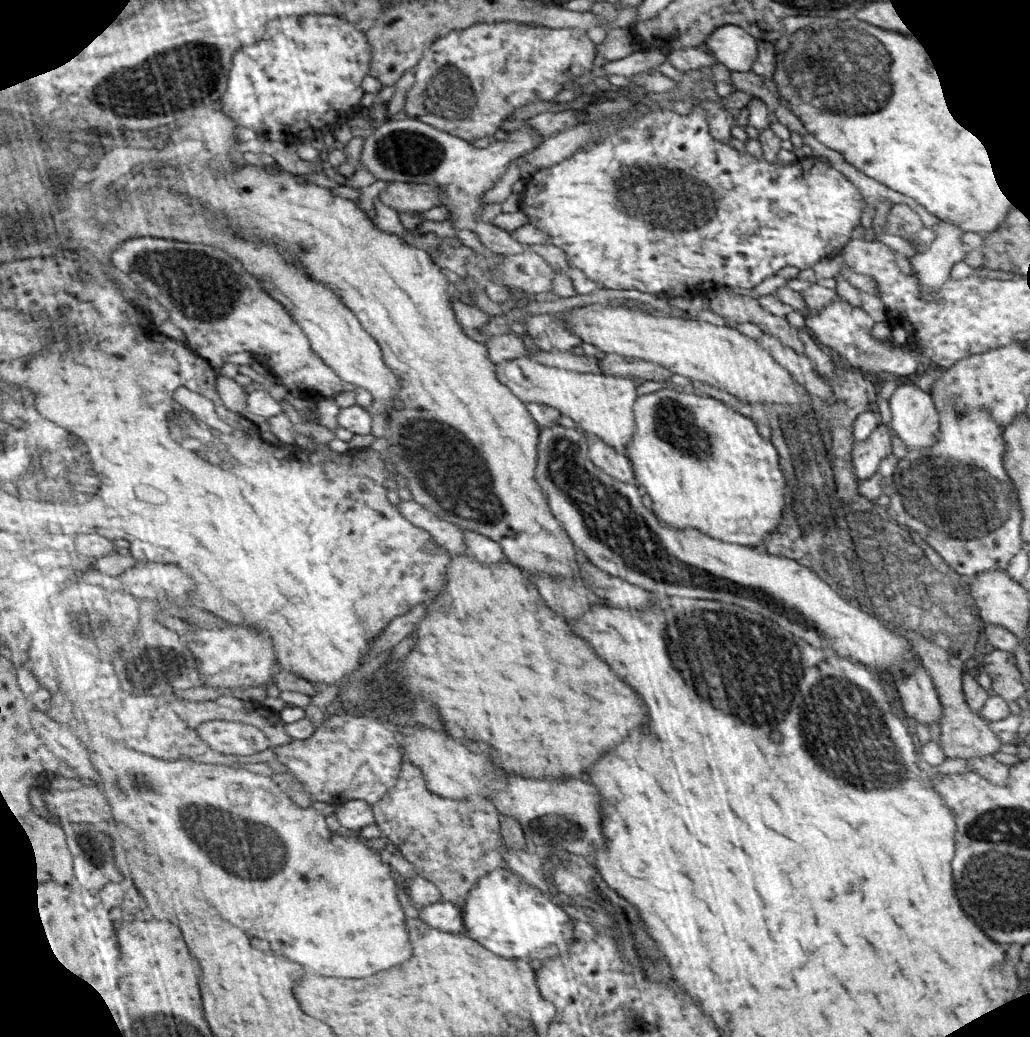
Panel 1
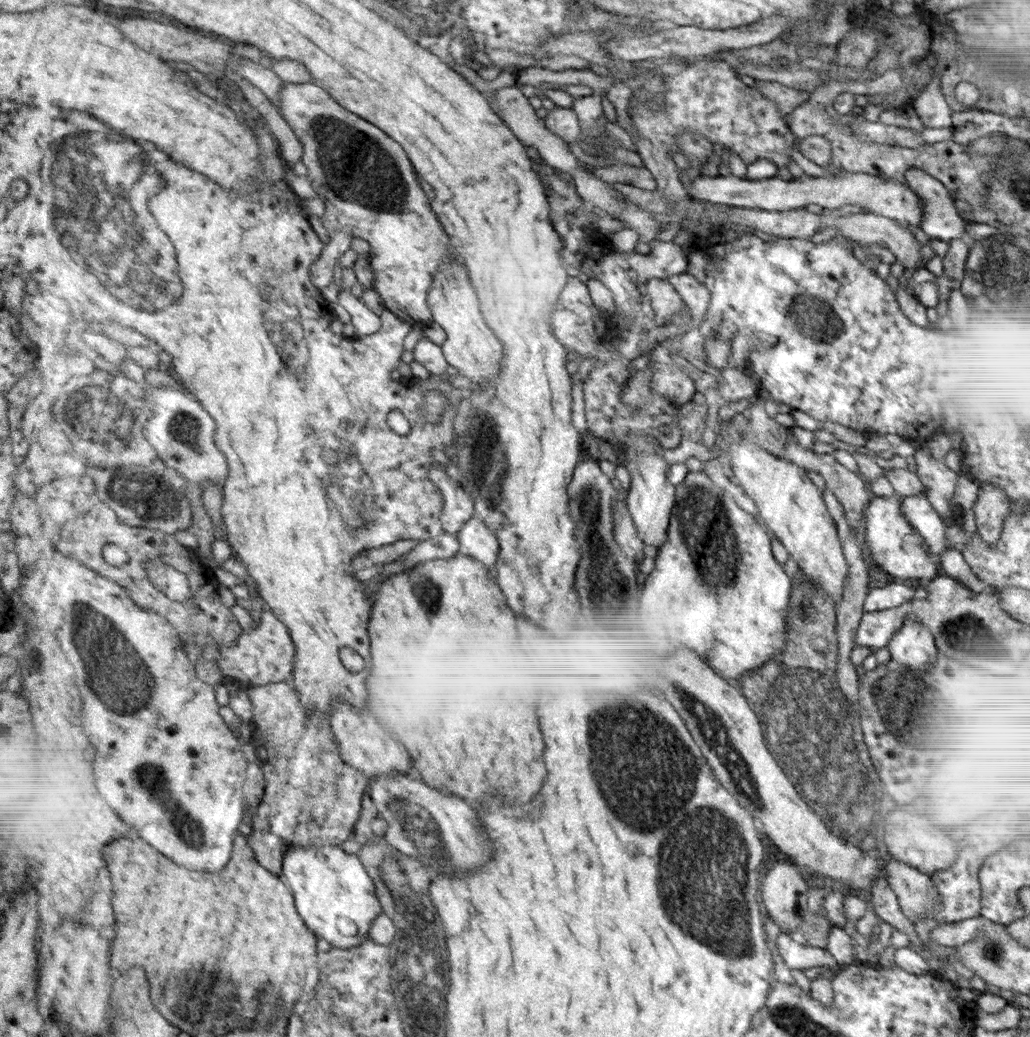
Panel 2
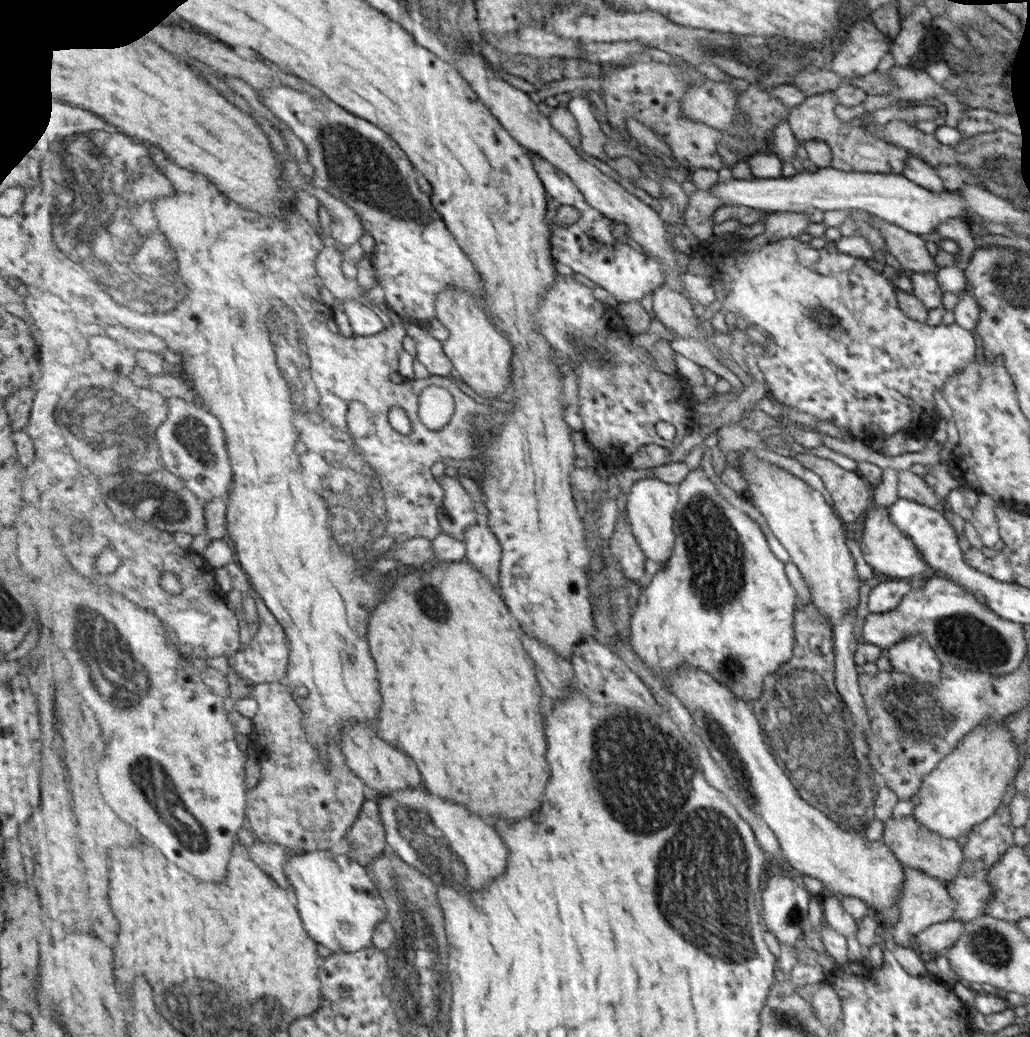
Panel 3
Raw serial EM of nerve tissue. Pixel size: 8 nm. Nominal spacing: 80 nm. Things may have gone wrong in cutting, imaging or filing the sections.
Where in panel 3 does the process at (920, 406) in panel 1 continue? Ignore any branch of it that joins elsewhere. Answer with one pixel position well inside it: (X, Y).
(913, 656)

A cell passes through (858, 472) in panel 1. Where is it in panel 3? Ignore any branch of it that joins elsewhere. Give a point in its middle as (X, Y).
(965, 633)

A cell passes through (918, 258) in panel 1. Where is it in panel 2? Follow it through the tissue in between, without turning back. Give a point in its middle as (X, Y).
(991, 506)

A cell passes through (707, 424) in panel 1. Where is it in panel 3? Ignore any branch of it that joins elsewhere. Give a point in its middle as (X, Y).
(722, 602)

